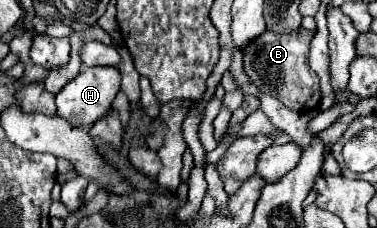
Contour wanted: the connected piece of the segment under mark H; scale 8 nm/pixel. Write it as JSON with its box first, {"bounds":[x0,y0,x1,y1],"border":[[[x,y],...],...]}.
{"bounds":[57,66,121,128],"border":[[[115,66],[101,68],[85,68],[77,78],[73,78],[59,94],[57,94],[57,116],[65,118],[71,126],[87,128],[93,126],[105,112],[111,110],[111,102],[117,96],[121,86],[121,74]]]}

